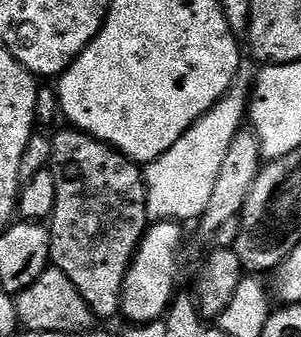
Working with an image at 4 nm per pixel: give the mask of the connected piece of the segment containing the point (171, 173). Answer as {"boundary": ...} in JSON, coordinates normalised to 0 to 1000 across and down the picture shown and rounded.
{"boundary":[[[804,181],[761,270],[551,457],[492,484],[482,552],[495,564],[498,650],[601,665],[615,665],[625,647],[664,650],[688,599],[701,593],[741,463],[754,463],[767,415],[781,415],[787,389],[804,383],[817,359],[834,258],[857,217],[857,199],[837,181]]]}

